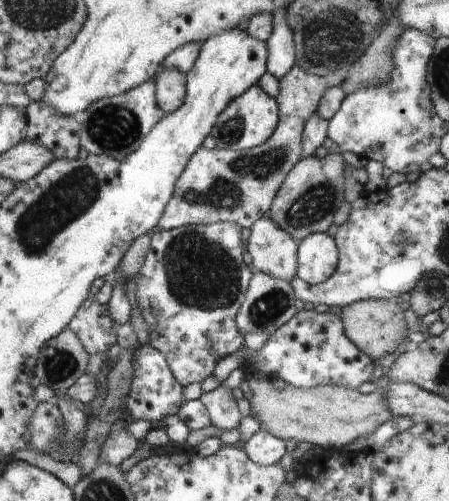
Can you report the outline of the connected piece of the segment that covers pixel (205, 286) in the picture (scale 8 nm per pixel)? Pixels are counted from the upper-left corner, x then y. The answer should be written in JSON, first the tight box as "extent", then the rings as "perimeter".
{"extent":[136,222,252,387],"perimeter":[[[232,222],[190,224],[169,230],[154,231],[151,247],[136,281],[136,301],[149,327],[150,345],[166,358],[174,379],[184,387],[202,383],[213,375],[216,364],[244,346],[244,338],[235,324],[252,277],[244,263],[244,229]]]}

